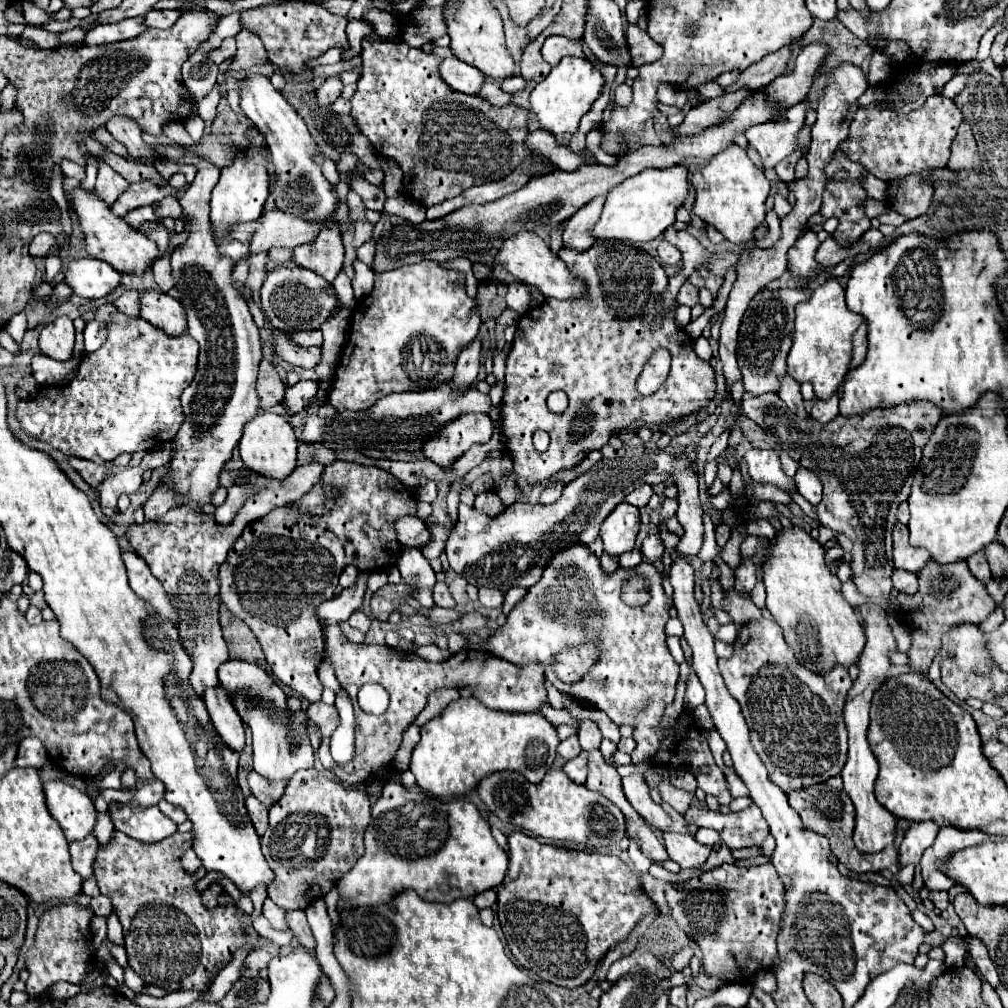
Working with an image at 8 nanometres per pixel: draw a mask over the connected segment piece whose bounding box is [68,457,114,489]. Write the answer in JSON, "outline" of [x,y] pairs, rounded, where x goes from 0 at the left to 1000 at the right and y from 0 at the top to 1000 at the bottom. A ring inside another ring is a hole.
{"outline":[[[67,453],[69,461],[81,471],[81,475],[89,481],[89,483],[97,483],[101,479],[101,475],[113,467],[113,461],[111,459],[103,459],[103,461],[95,461],[91,457],[85,457],[85,455],[79,455],[79,453]]]}

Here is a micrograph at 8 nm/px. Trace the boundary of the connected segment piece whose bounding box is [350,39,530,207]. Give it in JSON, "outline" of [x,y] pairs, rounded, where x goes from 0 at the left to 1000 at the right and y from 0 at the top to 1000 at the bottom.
{"outline":[[[359,39],[359,76],[347,98],[347,116],[355,128],[369,140],[377,154],[389,156],[397,164],[401,170],[399,191],[421,205],[448,197],[470,184],[496,180],[526,158],[526,152],[518,146],[518,138],[522,138],[524,130],[524,110],[512,104],[490,106],[472,94],[458,94],[442,86],[435,74],[435,63],[435,55],[411,49],[403,43]]]}

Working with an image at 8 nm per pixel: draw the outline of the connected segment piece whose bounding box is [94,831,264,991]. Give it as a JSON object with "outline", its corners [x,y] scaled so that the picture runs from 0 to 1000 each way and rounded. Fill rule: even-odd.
{"outline":[[[113,824],[109,836],[99,840],[97,850],[93,854],[93,868],[97,872],[99,886],[111,892],[115,908],[123,920],[123,939],[127,945],[127,957],[141,969],[145,977],[165,979],[167,983],[204,981],[208,977],[208,963],[212,957],[226,951],[244,934],[248,934],[250,939],[258,939],[262,936],[262,932],[256,930],[248,918],[244,920],[244,924],[240,924],[236,916],[238,902],[234,898],[216,898],[210,904],[200,898],[198,886],[194,884],[196,872],[185,866],[179,858],[181,846],[190,840],[190,830],[190,826],[175,824],[167,832],[145,838],[133,834],[131,830],[119,824]]]}

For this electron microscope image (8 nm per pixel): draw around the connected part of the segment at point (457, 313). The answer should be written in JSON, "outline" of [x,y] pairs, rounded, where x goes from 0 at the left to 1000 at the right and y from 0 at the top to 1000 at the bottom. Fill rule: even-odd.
{"outline":[[[417,259],[373,273],[369,291],[351,307],[347,334],[325,392],[327,402],[333,408],[359,408],[385,390],[423,388],[444,380],[454,352],[474,332],[476,311],[470,305],[472,299],[462,293],[456,271],[438,267],[433,259]]]}

